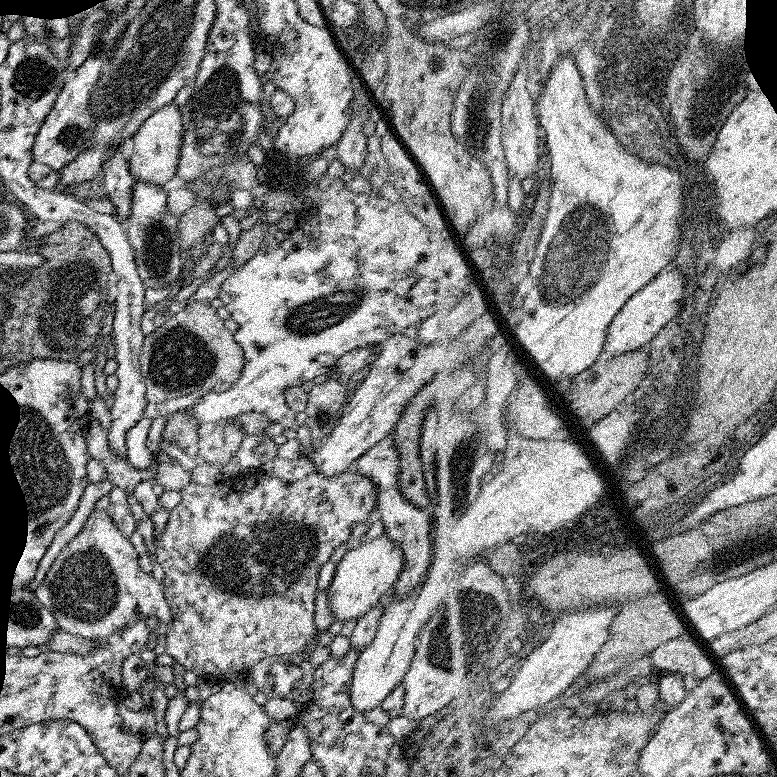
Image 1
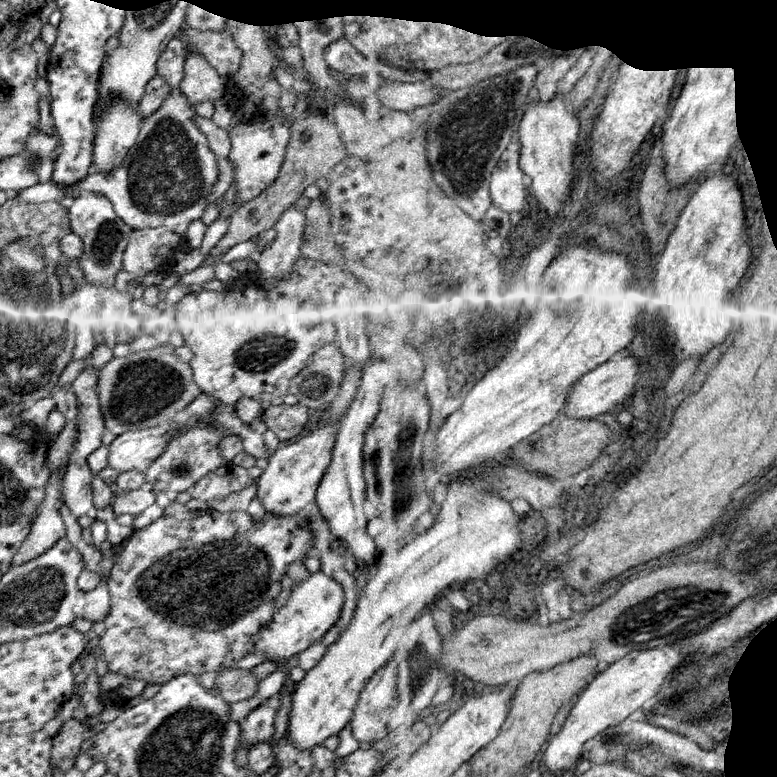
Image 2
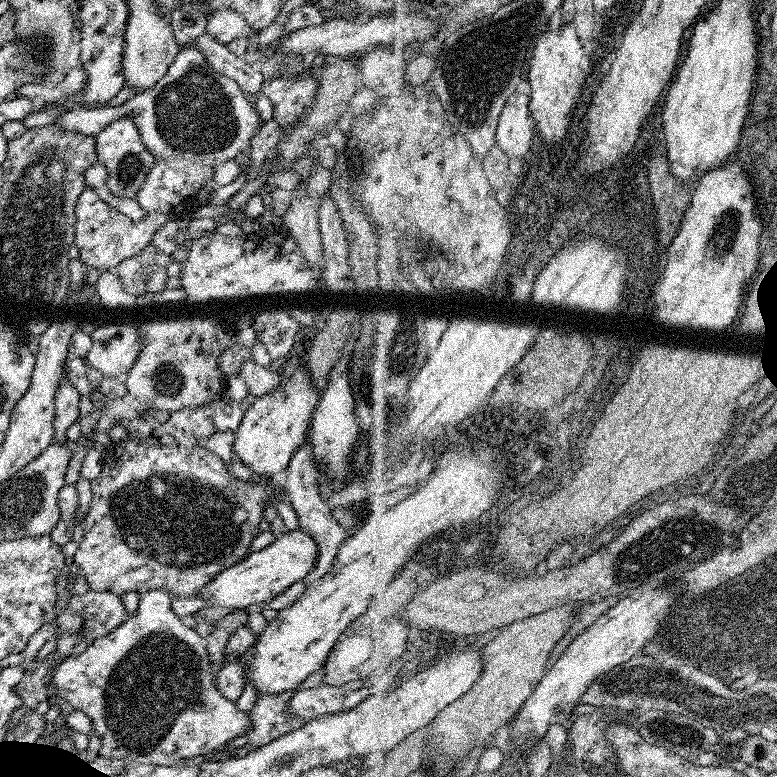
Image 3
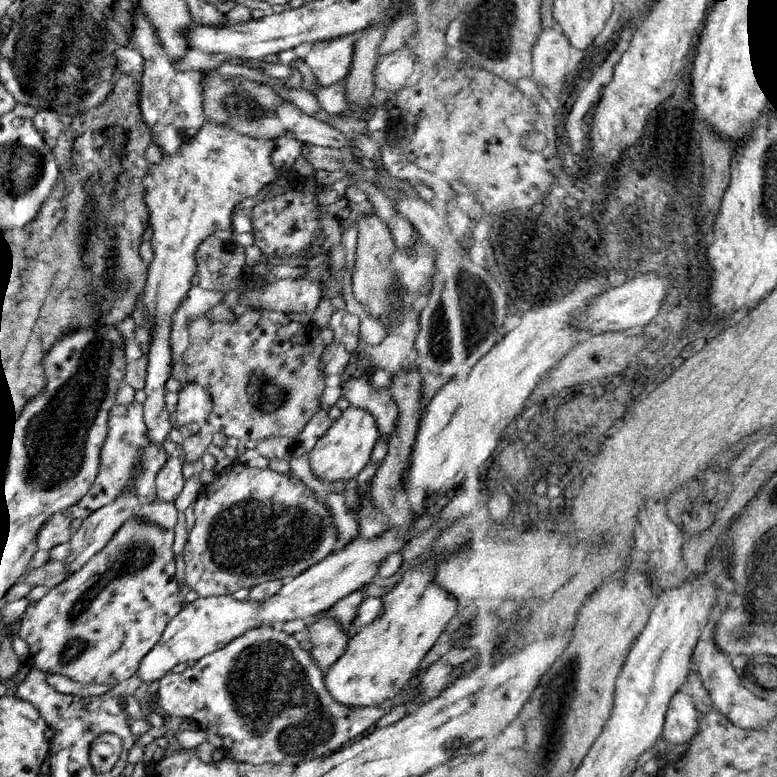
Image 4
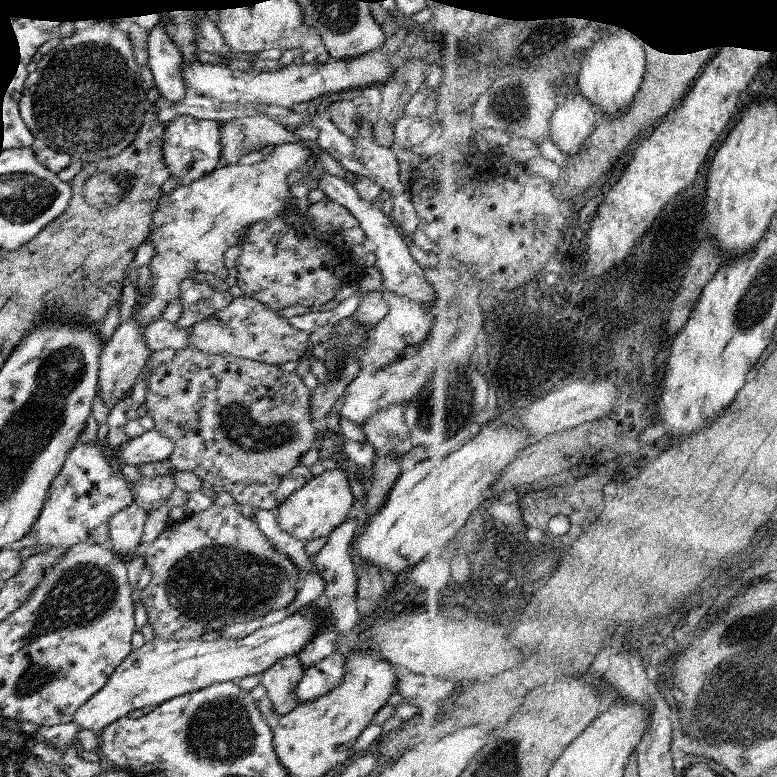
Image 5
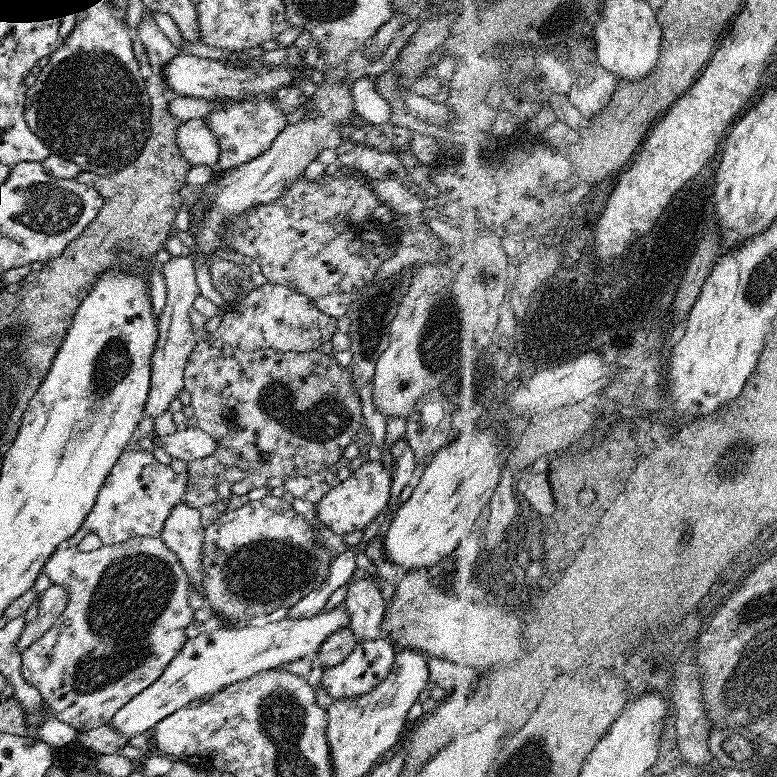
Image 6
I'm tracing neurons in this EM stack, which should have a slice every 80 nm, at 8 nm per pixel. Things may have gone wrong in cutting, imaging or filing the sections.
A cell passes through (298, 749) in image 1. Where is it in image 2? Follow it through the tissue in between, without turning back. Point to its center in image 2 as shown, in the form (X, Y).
(258, 727)

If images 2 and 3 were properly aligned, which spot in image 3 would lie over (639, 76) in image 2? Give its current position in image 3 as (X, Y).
(646, 39)

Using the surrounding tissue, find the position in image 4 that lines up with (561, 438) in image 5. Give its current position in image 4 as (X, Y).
(590, 346)

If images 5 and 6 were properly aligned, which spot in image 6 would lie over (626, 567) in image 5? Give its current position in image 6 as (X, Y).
(657, 537)

